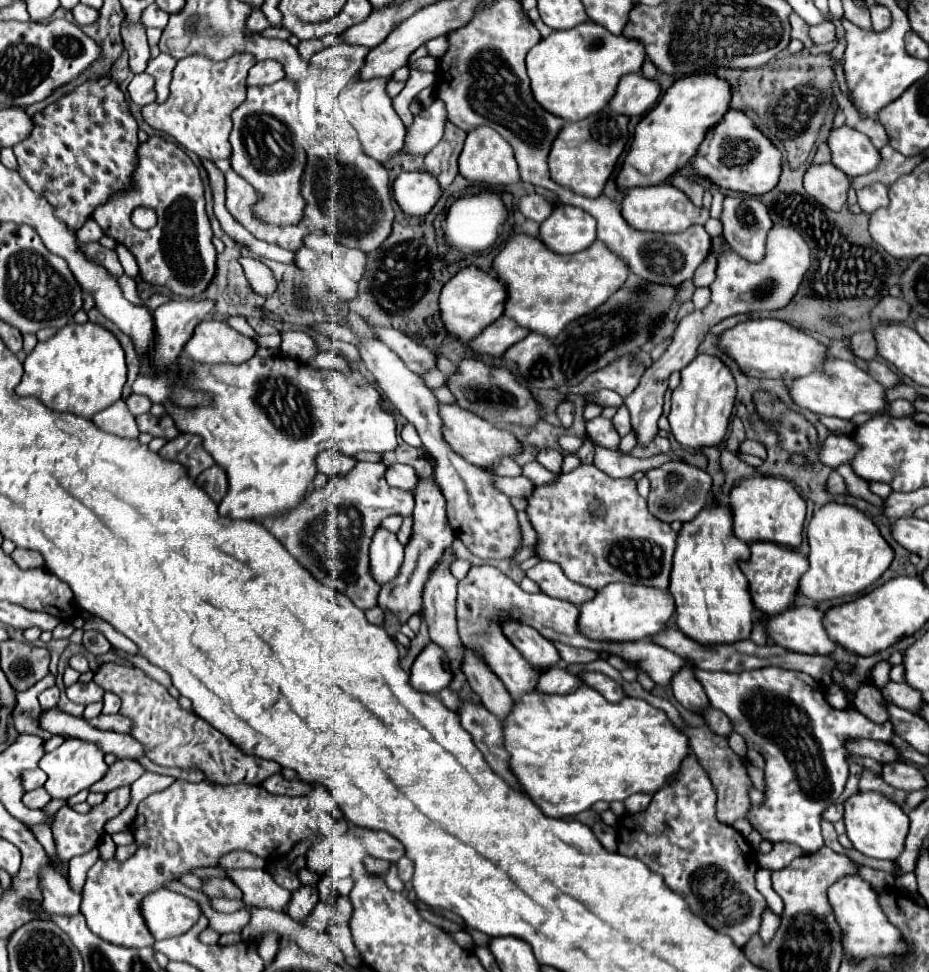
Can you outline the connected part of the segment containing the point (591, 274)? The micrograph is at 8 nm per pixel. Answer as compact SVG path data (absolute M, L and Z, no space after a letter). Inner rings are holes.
M514 235L494 259L494 271L508 293L504 313L514 317L518 325L542 333L548 339L556 339L570 321L594 311L612 297L630 273L624 259L598 239L580 253L556 255L532 235Z

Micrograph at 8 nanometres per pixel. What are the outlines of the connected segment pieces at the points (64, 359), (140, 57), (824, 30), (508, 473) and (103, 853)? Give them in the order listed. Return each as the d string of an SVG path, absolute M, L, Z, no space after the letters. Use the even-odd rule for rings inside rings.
M68 323L54 337L38 343L24 361L24 377L16 387L20 397L38 397L54 411L68 411L90 419L122 397L126 361L118 339L96 323Z
M126 21L122 23L122 41L124 41L124 47L130 55L130 71L134 75L138 73L144 73L146 67L148 67L148 59L150 59L150 51L148 51L148 41L146 41L146 31L144 31L144 25L132 25L128 27Z
M824 21L824 23L820 23L820 25L810 27L810 39L812 39L812 43L816 43L816 45L834 41L834 33L836 33L836 27L834 27L830 21Z
M502 459L502 463L496 463L496 467L488 467L494 475L504 475L504 477L516 477L522 473L520 465L514 459Z
M102 835L102 837L100 837L98 851L100 851L100 859L104 859L104 861L108 861L108 859L114 859L116 845L114 845L114 841L112 841L112 837L110 837L110 835Z

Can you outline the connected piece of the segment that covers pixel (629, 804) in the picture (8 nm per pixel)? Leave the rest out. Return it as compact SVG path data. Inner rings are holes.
M630 795L628 799L624 799L624 807L626 807L626 813L638 813L638 811L644 811L650 803L652 795Z

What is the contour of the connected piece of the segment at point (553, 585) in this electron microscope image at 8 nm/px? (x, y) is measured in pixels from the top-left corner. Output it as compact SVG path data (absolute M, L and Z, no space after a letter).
M540 561L536 563L532 569L526 571L526 575L540 587L542 593L554 597L554 599L562 599L562 601L570 601L574 605L582 605L590 599L594 599L596 591L584 587L584 585L578 585L578 583L572 583L564 571L552 563L552 561Z

